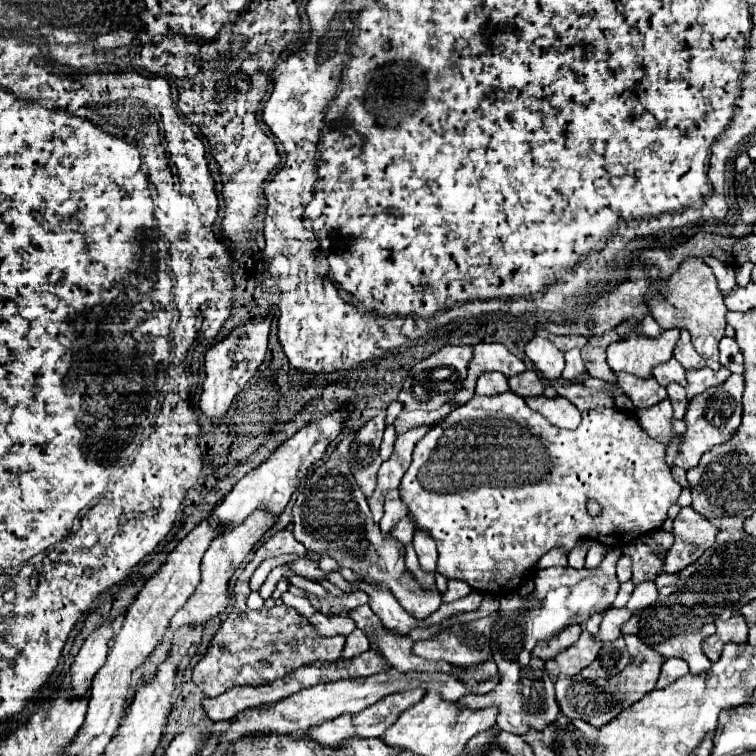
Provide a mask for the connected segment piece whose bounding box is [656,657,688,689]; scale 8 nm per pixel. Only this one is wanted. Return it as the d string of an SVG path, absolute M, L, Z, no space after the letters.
M670 657L664 661L662 665L662 671L660 671L660 679L658 679L658 689L664 689L666 685L674 683L676 679L680 679L682 675L688 673L688 663L684 659L676 659L676 657Z

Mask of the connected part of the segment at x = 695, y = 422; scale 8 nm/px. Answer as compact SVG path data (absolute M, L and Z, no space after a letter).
M730 375L724 385L708 389L708 393L702 393L690 401L686 417L684 417L684 423L688 429L682 435L680 455L676 459L678 467L682 469L696 467L700 457L706 451L710 451L714 445L728 441L736 433L736 429L740 427L740 419L742 419L742 391L744 391L744 377Z

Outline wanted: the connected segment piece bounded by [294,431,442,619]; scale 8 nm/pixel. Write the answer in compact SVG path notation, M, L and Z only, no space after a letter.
M356 431L342 439L328 457L328 461L316 467L306 479L306 485L294 503L294 537L304 543L308 551L334 557L340 567L352 569L368 585L380 585L384 589L390 589L398 603L412 617L426 619L440 607L442 597L438 589L424 591L418 587L414 577L404 567L404 547L392 535L382 535L380 527L374 525L366 495L356 485L356 479L350 471L348 455L344 455L354 437Z

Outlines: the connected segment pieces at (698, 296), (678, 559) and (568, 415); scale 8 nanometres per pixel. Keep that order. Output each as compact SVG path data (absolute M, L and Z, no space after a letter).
M688 259L680 265L680 269L670 277L670 279L660 279L660 289L658 289L658 295L662 299L656 299L654 295L648 297L648 305L652 307L652 317L658 321L658 325L662 329L688 329L690 335L692 335L692 343L696 347L696 351L706 357L706 359L718 359L718 341L724 337L724 329L726 329L726 305L724 305L724 297L722 293L718 291L718 285L716 285L716 277L712 273L712 269L702 263L700 259Z
M682 507L674 519L672 533L674 545L666 553L662 565L662 571L666 573L678 573L686 565L694 563L714 543L718 529L692 507Z
M544 395L525 398L533 411L543 415L552 425L562 429L576 429L580 425L580 411L565 397L550 399Z

